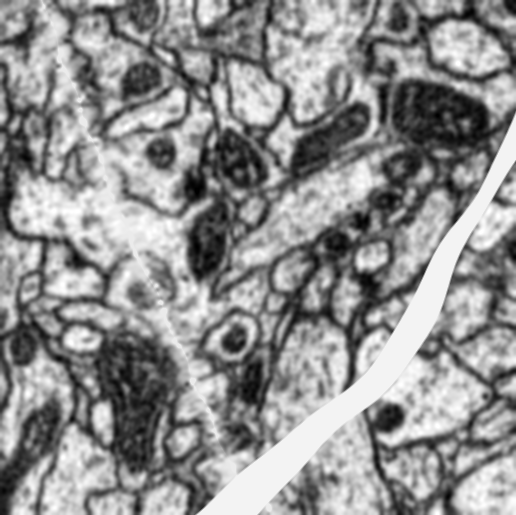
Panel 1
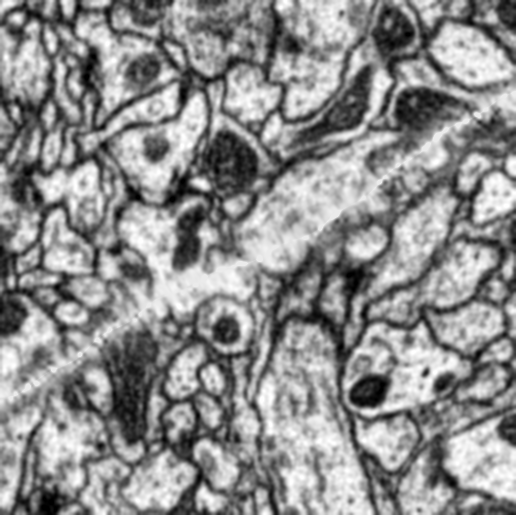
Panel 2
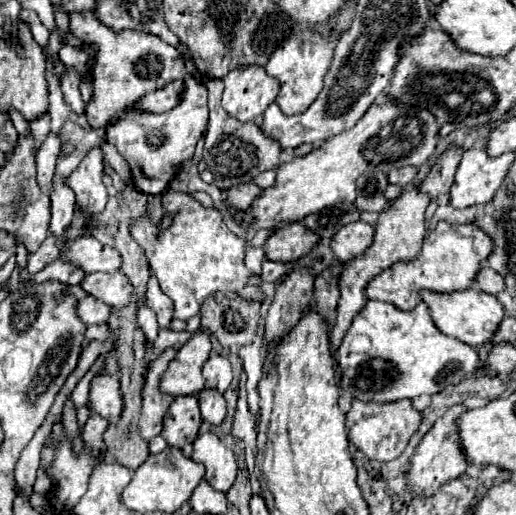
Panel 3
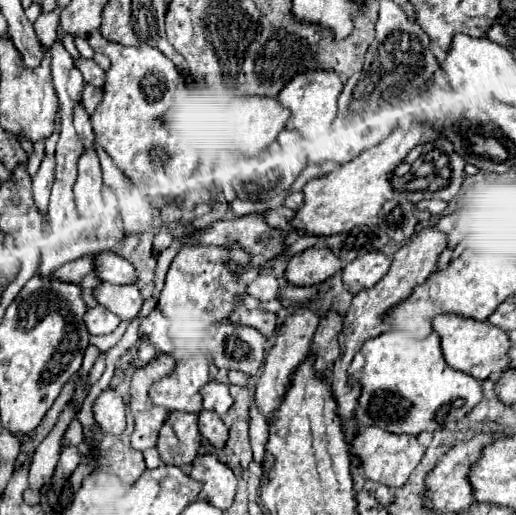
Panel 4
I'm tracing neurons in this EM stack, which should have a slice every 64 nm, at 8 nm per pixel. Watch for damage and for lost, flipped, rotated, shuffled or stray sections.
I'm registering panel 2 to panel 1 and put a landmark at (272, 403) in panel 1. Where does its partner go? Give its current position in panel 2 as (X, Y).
(267, 394)

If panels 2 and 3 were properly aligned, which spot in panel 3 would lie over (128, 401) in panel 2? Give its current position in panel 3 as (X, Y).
(130, 402)

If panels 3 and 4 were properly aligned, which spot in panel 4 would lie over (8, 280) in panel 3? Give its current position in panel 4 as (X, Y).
(14, 284)

